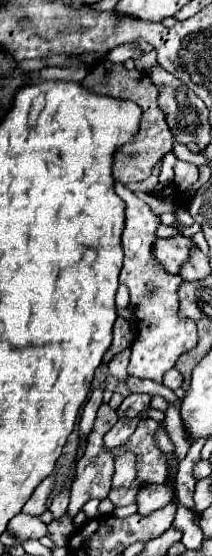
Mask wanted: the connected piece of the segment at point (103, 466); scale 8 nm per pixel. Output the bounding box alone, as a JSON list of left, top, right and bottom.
[67,403,119,517]

